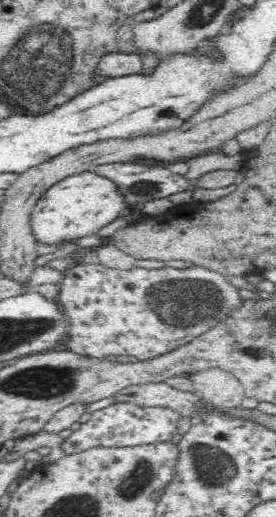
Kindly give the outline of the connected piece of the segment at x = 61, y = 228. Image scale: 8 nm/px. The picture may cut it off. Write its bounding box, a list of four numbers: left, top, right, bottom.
[30,170,127,246]

